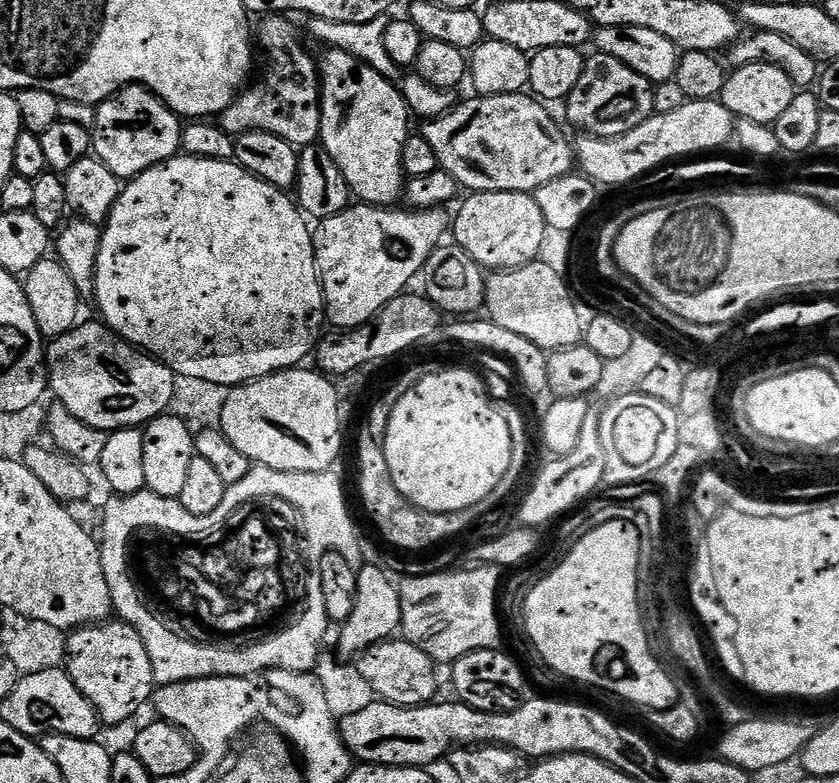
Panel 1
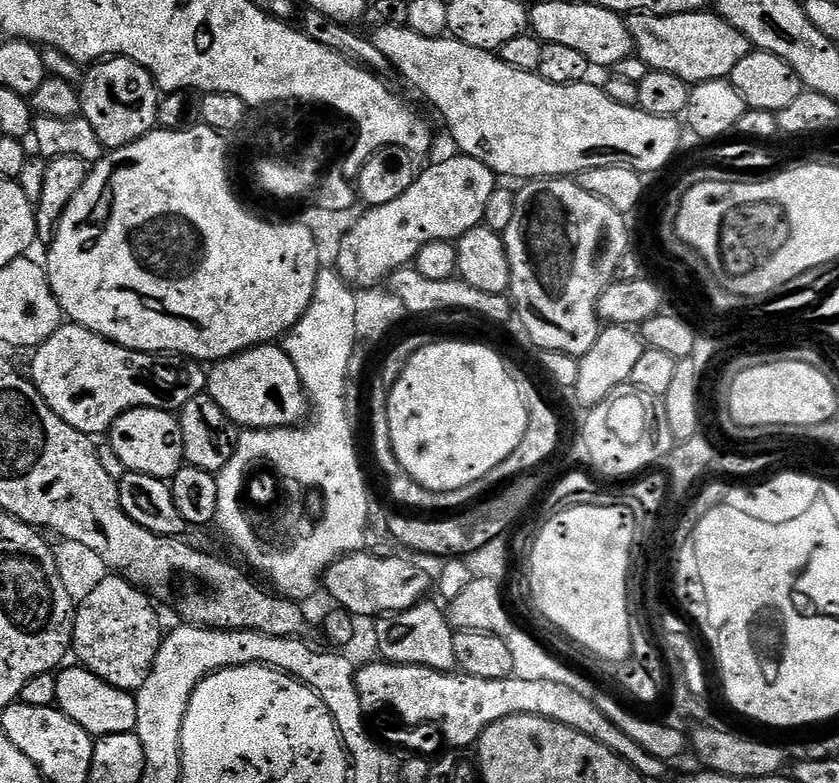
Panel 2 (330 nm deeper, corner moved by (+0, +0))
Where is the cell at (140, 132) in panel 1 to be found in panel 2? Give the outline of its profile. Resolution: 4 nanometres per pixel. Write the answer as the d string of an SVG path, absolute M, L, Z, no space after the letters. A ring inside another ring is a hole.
M126 56L105 58L91 65L83 73L78 91L82 115L94 126L94 134L98 134L105 149L115 150L133 144L157 127L161 89L141 64Z

